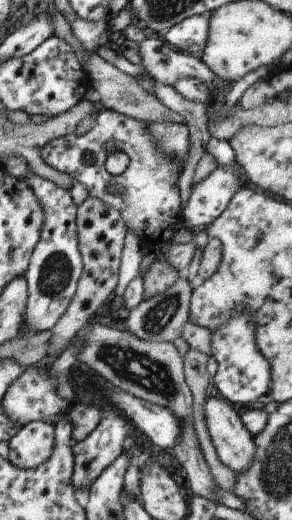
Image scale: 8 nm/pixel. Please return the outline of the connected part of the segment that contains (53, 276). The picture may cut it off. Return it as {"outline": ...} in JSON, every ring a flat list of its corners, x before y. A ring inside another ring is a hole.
{"outline":[[28,172,23,179,28,188,34,191,34,196,40,200,44,212,44,228,40,232,40,240,32,251,24,274,28,289,28,300,24,310,24,334,30,335,54,328,60,317,64,316,75,295,83,262,76,236,77,206,72,201,70,192,40,178,34,172]]}

